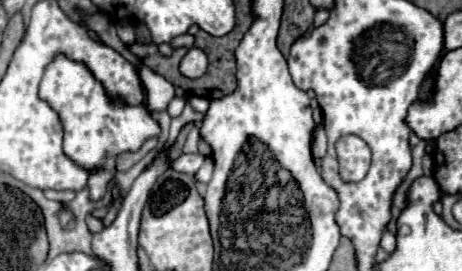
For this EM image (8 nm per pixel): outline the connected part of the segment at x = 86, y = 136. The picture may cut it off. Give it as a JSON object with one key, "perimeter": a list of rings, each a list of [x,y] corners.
{"perimeter":[[[56,56],[46,68],[46,74],[40,82],[40,98],[46,100],[62,120],[66,156],[84,168],[100,168],[88,180],[92,200],[98,200],[106,194],[108,182],[116,172],[114,160],[120,152],[136,152],[148,138],[160,134],[160,126],[144,106],[110,102],[102,84],[90,74],[90,70],[80,62],[68,60],[66,56]]]}

